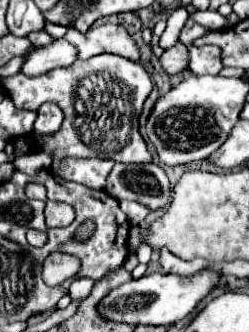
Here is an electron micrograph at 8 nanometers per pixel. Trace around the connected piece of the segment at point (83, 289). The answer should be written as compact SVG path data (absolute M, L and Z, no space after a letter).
M77 277L69 287L71 299L75 301L75 299L81 299L81 297L87 297L91 293L93 285L95 285L95 281L91 277Z

